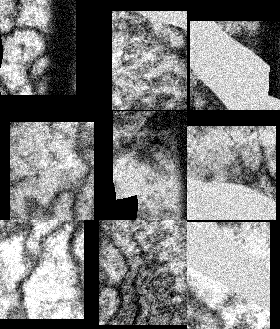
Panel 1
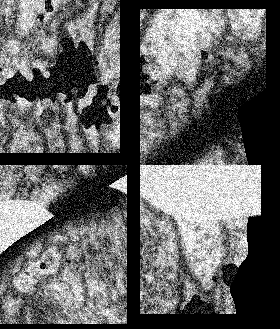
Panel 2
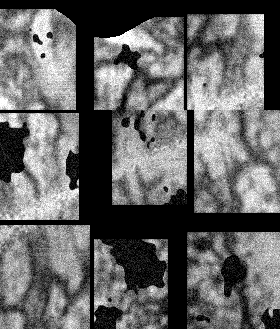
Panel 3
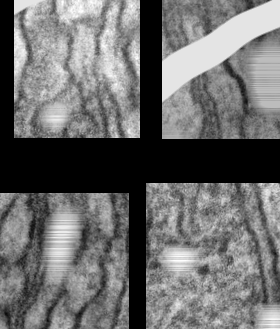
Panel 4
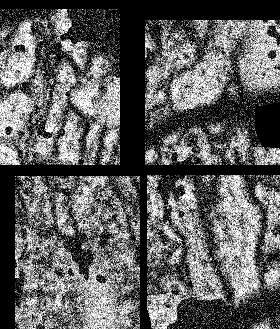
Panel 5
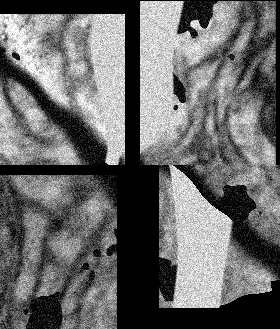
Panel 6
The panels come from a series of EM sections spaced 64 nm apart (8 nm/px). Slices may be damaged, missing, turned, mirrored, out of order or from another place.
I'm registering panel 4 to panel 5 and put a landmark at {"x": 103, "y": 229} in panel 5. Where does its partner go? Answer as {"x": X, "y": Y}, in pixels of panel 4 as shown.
{"x": 224, "y": 233}

